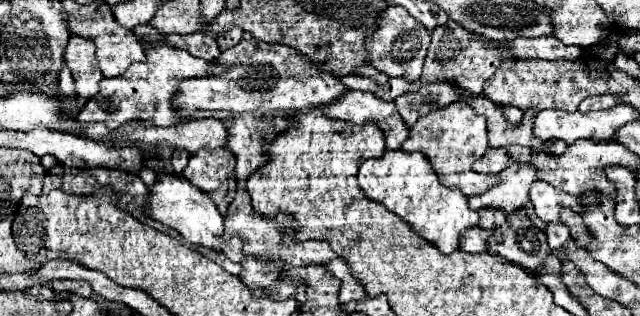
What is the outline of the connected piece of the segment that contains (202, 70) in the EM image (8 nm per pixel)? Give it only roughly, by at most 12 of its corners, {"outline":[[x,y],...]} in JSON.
{"outline":[[150,22],[134,34],[144,62],[100,82],[80,122],[182,122],[182,80],[232,66],[170,46]]}

